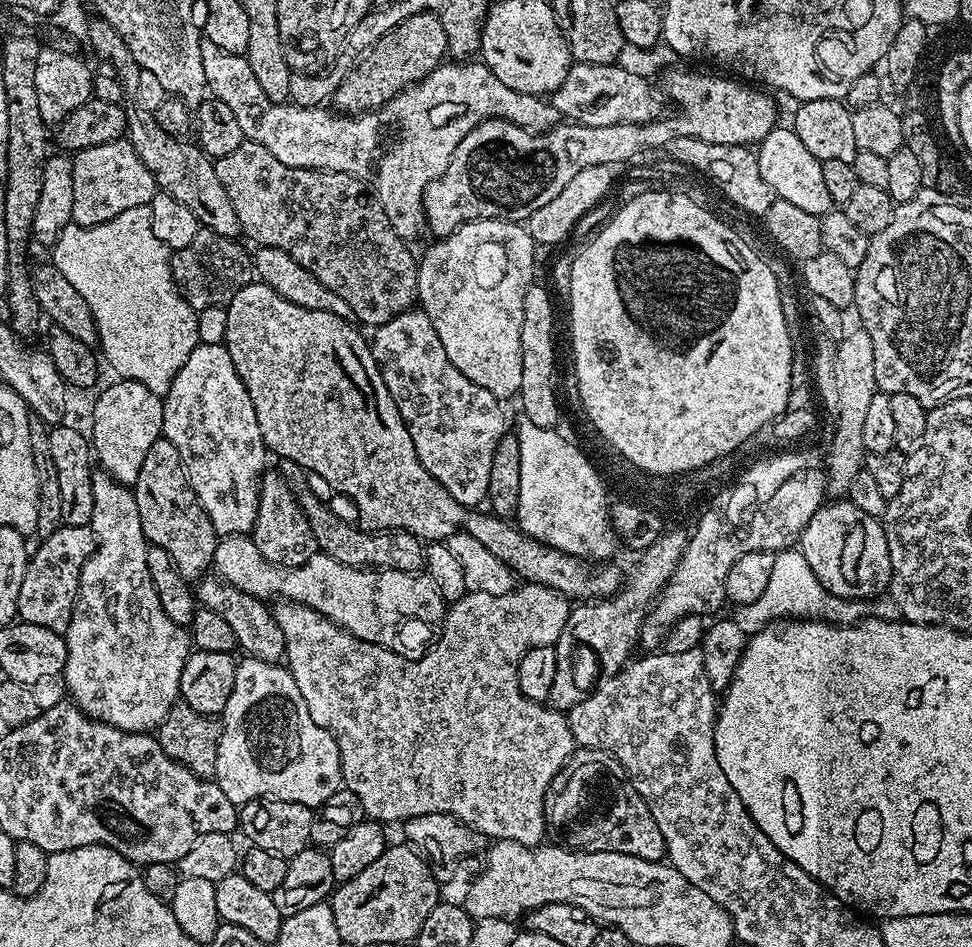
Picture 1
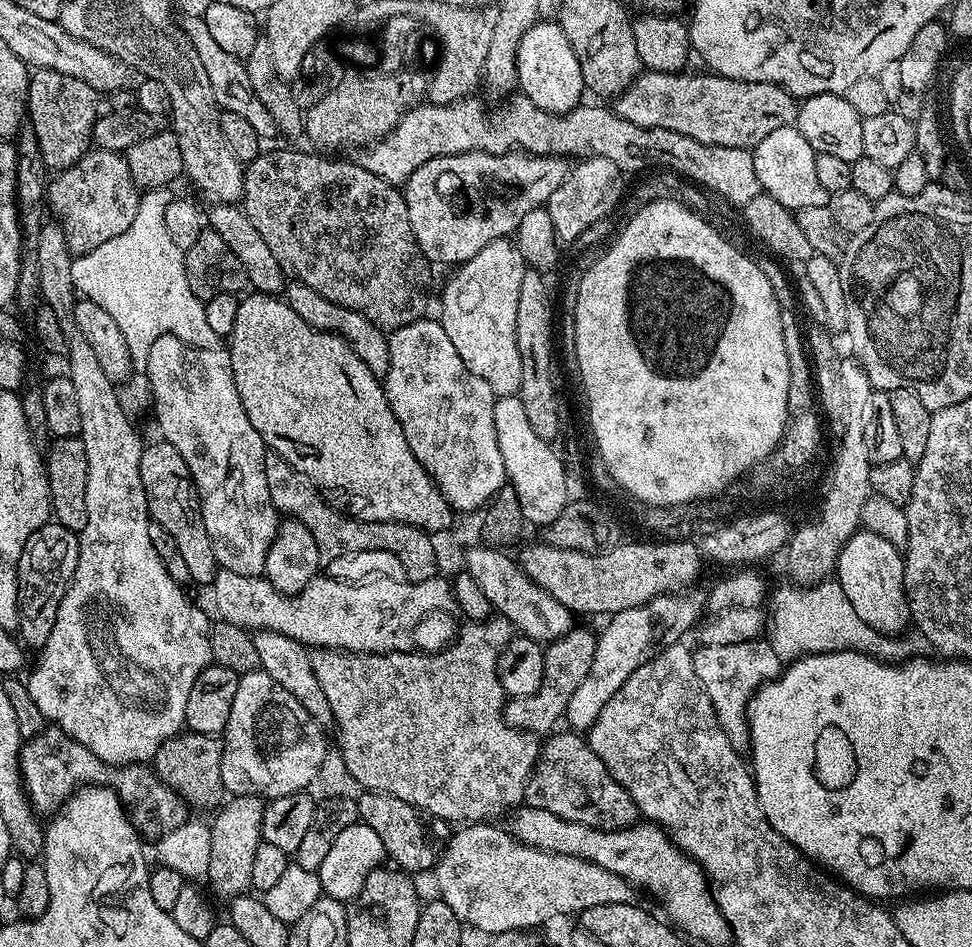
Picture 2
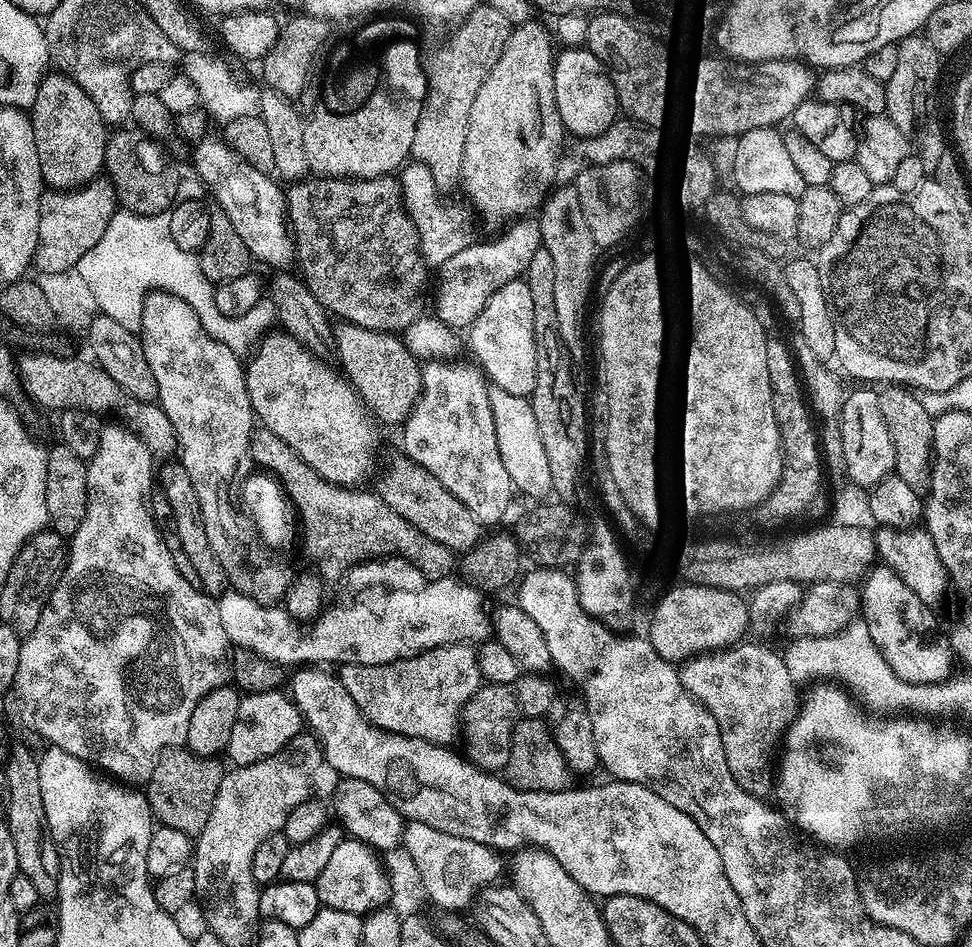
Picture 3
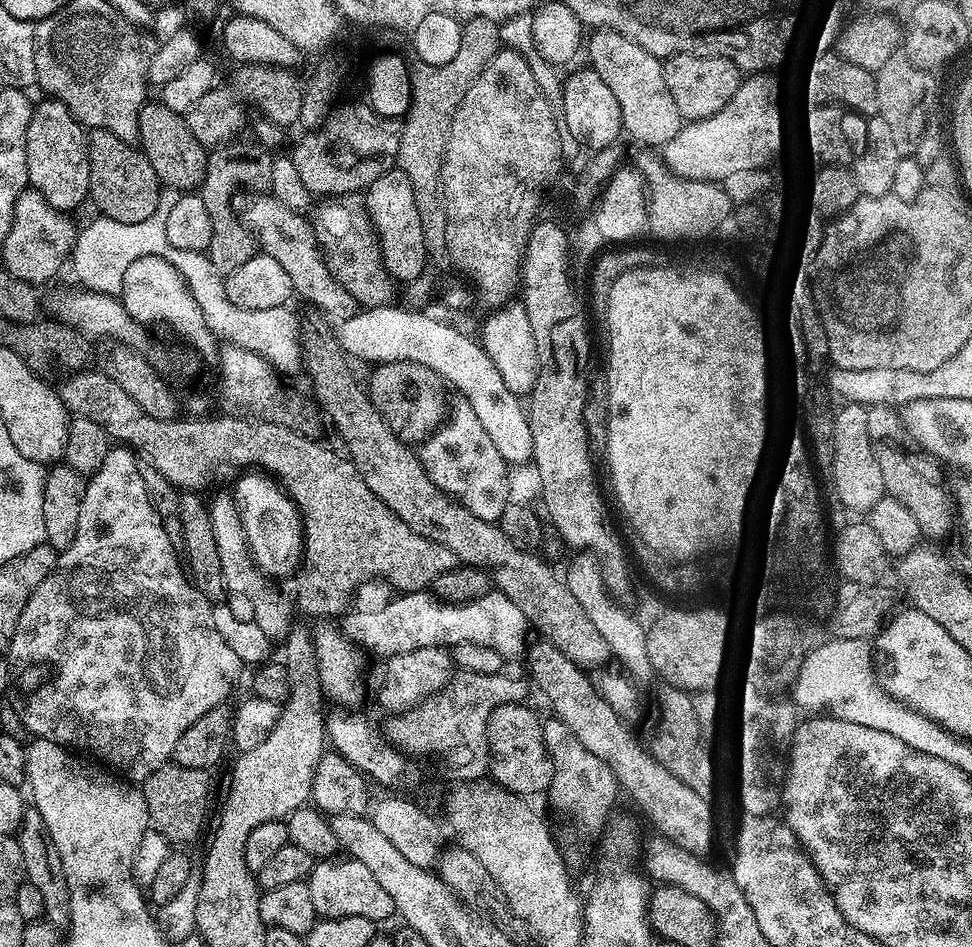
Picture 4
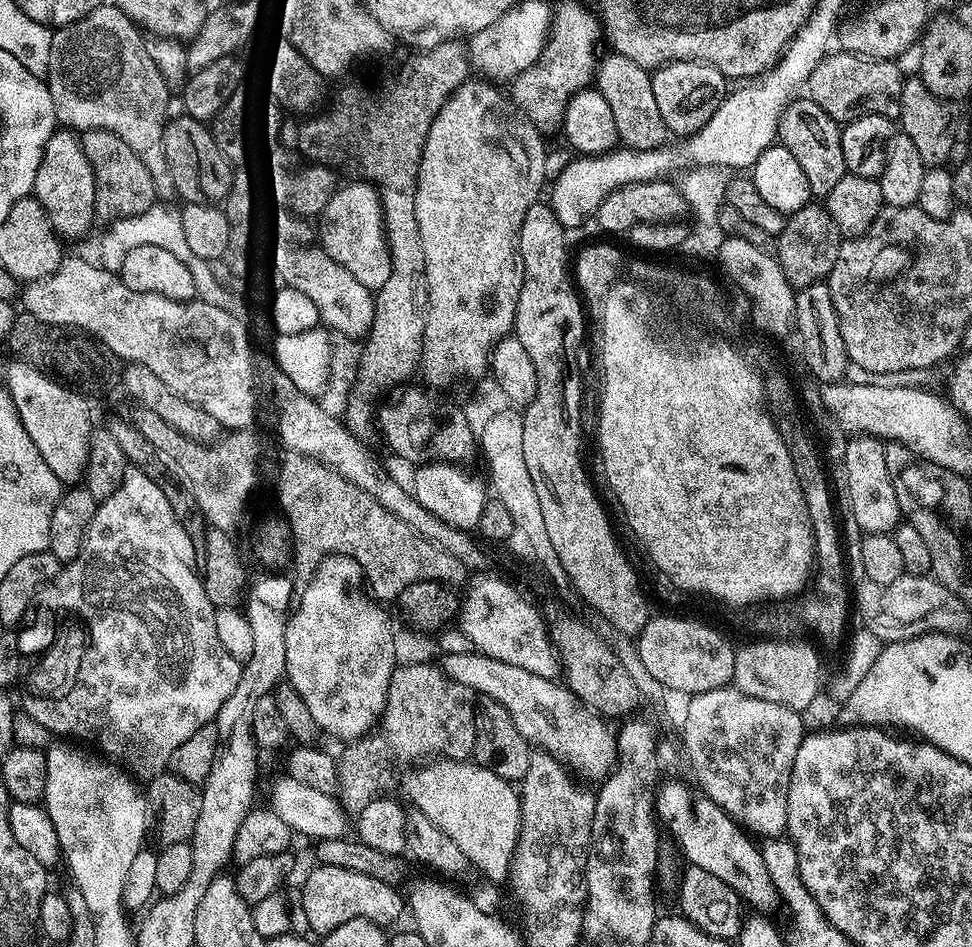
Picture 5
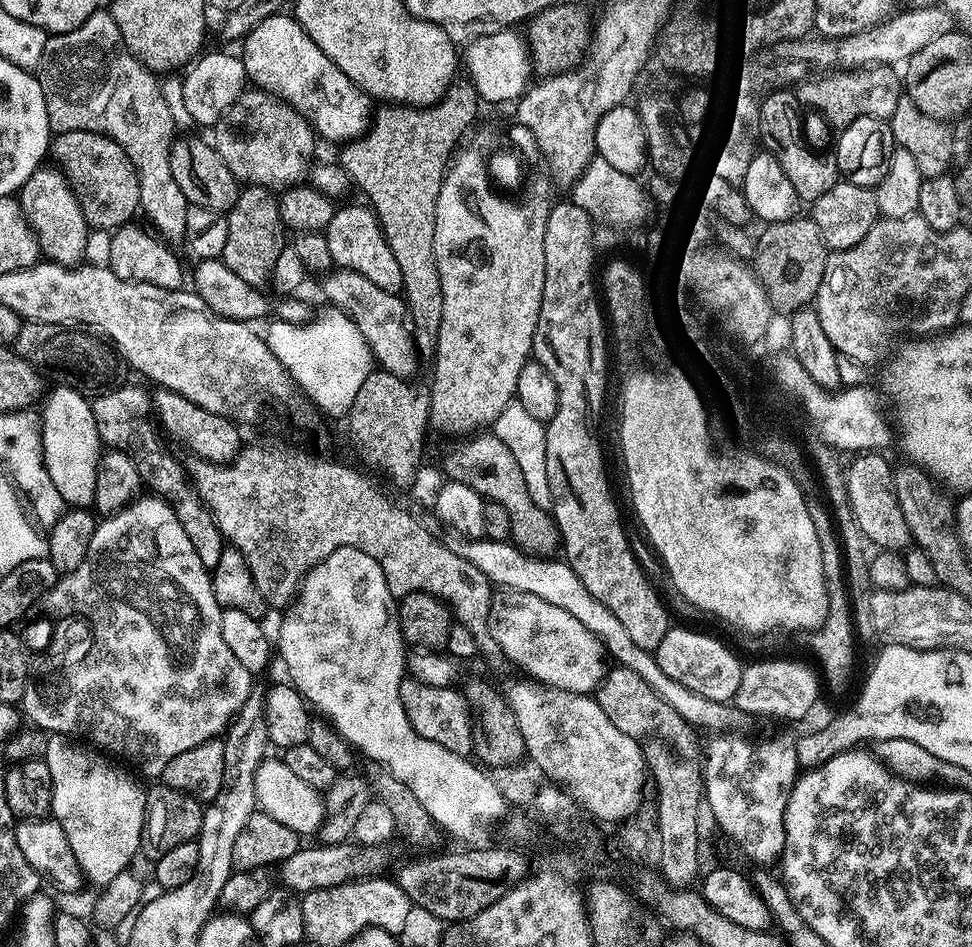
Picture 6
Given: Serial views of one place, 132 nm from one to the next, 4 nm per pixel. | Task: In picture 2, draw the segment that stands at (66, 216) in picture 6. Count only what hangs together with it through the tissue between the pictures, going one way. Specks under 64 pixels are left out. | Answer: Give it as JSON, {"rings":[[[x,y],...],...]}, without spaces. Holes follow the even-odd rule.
{"rings":[[[38,68],[29,75],[26,116],[30,130],[38,138],[38,150],[42,150],[45,169],[69,168],[90,151],[92,131],[98,117],[96,99],[98,93],[90,86],[57,70]]]}

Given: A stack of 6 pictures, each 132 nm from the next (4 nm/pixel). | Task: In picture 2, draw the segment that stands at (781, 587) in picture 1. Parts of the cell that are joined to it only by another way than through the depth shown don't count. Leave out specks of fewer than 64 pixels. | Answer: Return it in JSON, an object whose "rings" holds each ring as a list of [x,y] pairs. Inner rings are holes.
{"rings":[[[835,579],[823,580],[811,586],[791,587],[780,588],[770,596],[770,643],[781,662],[791,662],[819,652],[861,652],[885,662],[896,662],[903,657],[891,635],[874,630],[874,626],[862,622],[852,600],[846,598]],[[784,608],[800,609],[784,624]]]}

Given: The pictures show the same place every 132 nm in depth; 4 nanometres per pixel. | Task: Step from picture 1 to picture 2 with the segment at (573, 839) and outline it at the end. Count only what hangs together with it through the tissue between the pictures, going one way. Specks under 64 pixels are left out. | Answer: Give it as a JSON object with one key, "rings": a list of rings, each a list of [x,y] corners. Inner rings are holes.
{"rings":[[[572,730],[560,731],[553,731],[543,741],[536,770],[524,791],[527,807],[550,810],[550,814],[563,820],[588,824],[591,828],[601,828],[607,832],[637,823],[636,803],[628,791],[608,773],[606,762],[594,754],[587,739]]]}

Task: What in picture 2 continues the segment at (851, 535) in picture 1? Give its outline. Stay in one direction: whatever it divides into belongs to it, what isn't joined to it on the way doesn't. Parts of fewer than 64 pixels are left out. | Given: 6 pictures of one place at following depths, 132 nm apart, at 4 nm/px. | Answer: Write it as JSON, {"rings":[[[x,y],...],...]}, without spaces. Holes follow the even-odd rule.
{"rings":[[[867,530],[855,532],[837,559],[834,576],[846,598],[852,600],[862,622],[885,634],[897,634],[909,627],[908,599],[904,593],[904,556],[901,549],[886,542],[886,538]]]}

